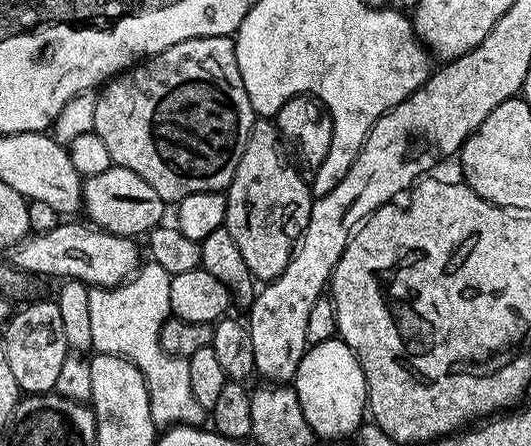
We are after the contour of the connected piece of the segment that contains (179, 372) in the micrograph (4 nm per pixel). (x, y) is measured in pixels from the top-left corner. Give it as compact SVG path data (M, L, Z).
M148 261L134 277L120 285L89 289L89 321L93 331L91 350L95 354L127 358L143 373L149 392L149 412L156 427L202 427L205 411L193 396L187 359L171 356L159 339L161 328L172 317L169 300L171 276L161 264Z

